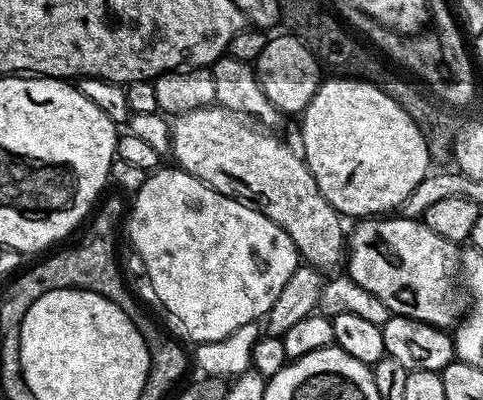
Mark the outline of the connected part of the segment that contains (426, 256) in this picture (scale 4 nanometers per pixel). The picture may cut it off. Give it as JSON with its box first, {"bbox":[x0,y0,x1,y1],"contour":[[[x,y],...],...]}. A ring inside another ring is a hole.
{"bbox":[348,215,464,330],"contour":[[[375,215],[368,217],[357,222],[358,225],[353,230],[352,228],[348,233],[348,265],[350,261],[350,270],[348,270],[348,276],[355,283],[359,284],[364,291],[368,291],[385,305],[386,309],[391,314],[407,317],[408,319],[416,319],[420,323],[428,323],[429,325],[435,325],[438,329],[449,330],[451,327],[459,324],[460,318],[463,316],[464,308],[458,302],[458,293],[454,290],[454,280],[457,282],[460,277],[460,249],[457,244],[448,239],[444,239],[440,235],[436,235],[436,231],[432,231],[432,227],[428,227],[425,220],[415,219],[413,217],[403,217],[401,215]]]}

